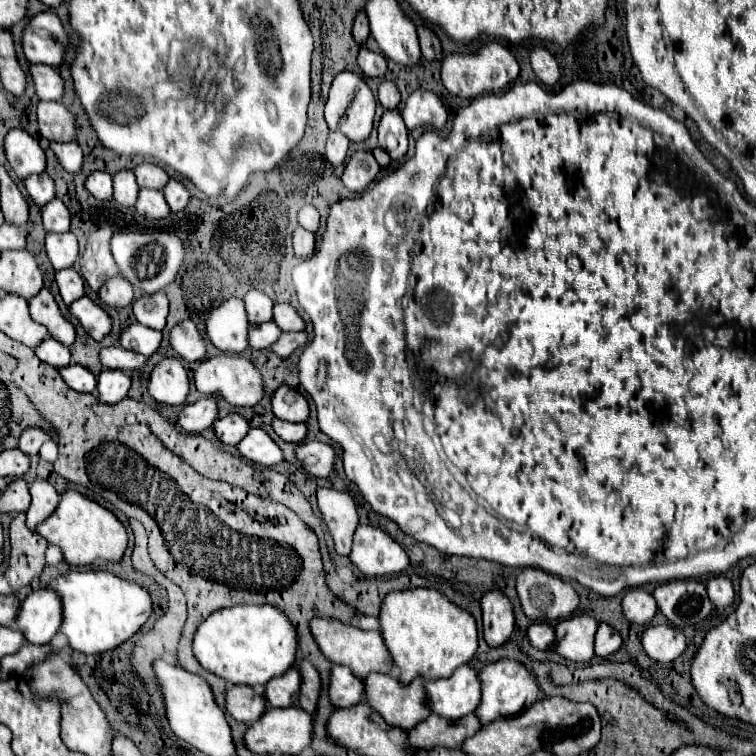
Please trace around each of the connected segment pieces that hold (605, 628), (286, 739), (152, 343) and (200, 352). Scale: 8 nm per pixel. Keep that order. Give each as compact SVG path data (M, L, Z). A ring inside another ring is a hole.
M600 625L596 631L596 641L594 641L594 653L598 657L608 657L614 651L618 651L622 645L622 637L610 627L610 625Z
M300 707L288 709L266 709L260 721L252 723L242 739L244 747L258 755L300 755L312 743L312 715Z
M130 323L118 335L120 347L124 347L124 349L130 347L130 351L136 351L144 357L150 357L160 347L160 339L162 339L160 331L154 331L150 327L140 325L140 323Z
M190 319L178 323L170 331L170 347L176 351L176 357L196 363L202 361L206 355L206 339L202 333L194 327Z

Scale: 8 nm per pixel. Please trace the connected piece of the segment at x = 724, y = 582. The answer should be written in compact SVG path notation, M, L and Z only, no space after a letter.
M712 577L706 583L706 591L712 599L712 605L718 609L724 609L734 601L734 587L726 577Z

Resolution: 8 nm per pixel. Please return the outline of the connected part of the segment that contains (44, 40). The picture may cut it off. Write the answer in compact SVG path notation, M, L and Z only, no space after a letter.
M36 13L22 35L22 51L28 61L56 67L62 63L64 49L72 45L68 31L64 31L60 19L50 13Z

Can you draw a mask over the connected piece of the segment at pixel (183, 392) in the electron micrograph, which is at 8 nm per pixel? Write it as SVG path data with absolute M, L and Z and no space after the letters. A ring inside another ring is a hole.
M162 359L150 373L148 395L162 405L182 405L190 389L188 371L178 359Z

